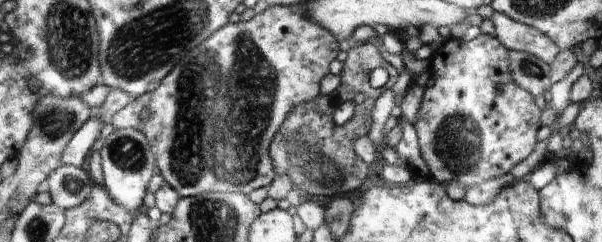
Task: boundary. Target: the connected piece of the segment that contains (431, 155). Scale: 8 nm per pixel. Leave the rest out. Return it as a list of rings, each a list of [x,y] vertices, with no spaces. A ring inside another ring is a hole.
[[[481,33],[468,42],[456,39],[455,37],[448,38],[445,42],[442,42],[439,48],[432,54],[430,61],[430,74],[434,78],[434,85],[427,87],[423,92],[420,110],[418,110],[418,114],[416,114],[416,122],[414,122],[413,125],[416,130],[422,158],[427,164],[432,178],[445,186],[456,184],[463,188],[472,187],[484,182],[484,180],[488,180],[488,178],[498,178],[498,176],[506,174],[512,166],[516,166],[518,162],[522,162],[524,158],[530,156],[530,152],[532,152],[534,146],[536,146],[536,132],[538,132],[538,128],[540,128],[540,108],[534,104],[534,98],[532,98],[533,94],[526,92],[525,89],[520,88],[520,86],[512,80],[512,76],[510,76],[508,49],[505,48],[505,45],[503,45],[496,36]]]

